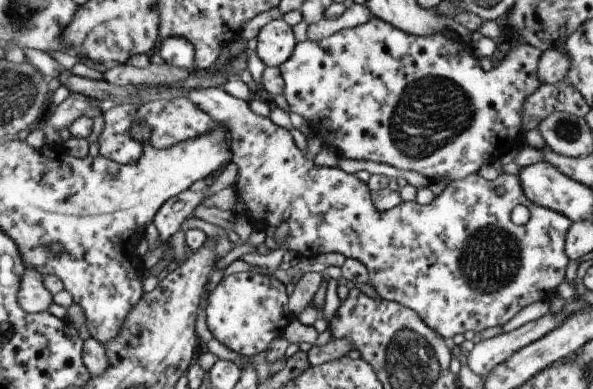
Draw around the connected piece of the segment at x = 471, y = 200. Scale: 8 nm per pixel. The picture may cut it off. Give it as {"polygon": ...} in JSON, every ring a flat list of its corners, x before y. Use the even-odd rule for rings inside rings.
{"polygon":[[75,68,74,70,64,69,60,71,57,79,60,83,60,86,62,85,65,87,65,89,69,89,71,94,81,94,85,97,88,97,89,99,94,98,100,104,100,110,102,112,117,104,138,104,141,102,145,103,154,101,168,102,177,98,185,98,187,101,195,104,200,110,202,110,203,113,206,113,215,122,224,123,231,152,230,159,237,166,237,180,233,184,233,190,235,191,237,200,241,201,241,203,244,205,243,213,245,213,249,218,264,218,268,227,276,227,279,225,280,221,285,221,285,223,287,223,288,229,284,241,286,249,291,249,291,251,293,251,293,253,297,253,300,258,337,252,341,253,341,255,343,255,345,258,356,259,359,261,359,263,362,263,367,268,368,284,373,288,373,291,377,292,379,298,397,302,399,305,413,310,421,318,421,321,425,322,425,325,428,325,435,333,437,333,437,335,440,335,442,338,445,337,445,339,447,339,447,337,453,337,453,335,457,335,457,333,463,334,465,331,474,331,475,333,478,333,482,329,487,329,487,327,495,327,495,325,497,325,497,327,499,327,499,325,502,326,504,323,507,323,507,321,509,321,509,319,511,319,516,313,519,313,519,311,521,311,521,309,524,307,527,307,528,305,538,301,549,301,554,296,556,287,564,280,565,267,568,262,568,257,564,252,564,237,567,228,570,226,570,221,560,213,554,212,553,210,547,208,542,208,541,206,530,202,522,192,519,178,514,174,500,174,493,180,485,180,476,173,469,174,463,179,451,180,439,195,433,196,433,199,425,205,418,204,417,202,411,200,401,202,399,205,396,205,387,211,380,212,373,207,372,201,370,200,370,191,366,183,357,180,353,174,347,174,337,167,330,168,315,166,313,162,305,158,304,153,300,151,297,146,295,146,291,135,286,129,275,125,268,117,264,118,262,116,253,114,253,112,249,110,247,102,230,96,220,87,209,86,206,88,187,89,168,88,167,86,162,86,161,84,118,86,105,81,105,79,99,75,83,72,79,68],[497,186,503,187,505,190,503,195,495,195,494,189],[515,205,523,205,523,207,526,207,529,212,528,221,524,225,518,225,517,227,513,227,511,219,509,218,509,213,511,213,511,209,513,209]]}

